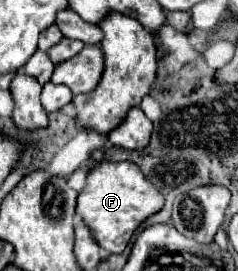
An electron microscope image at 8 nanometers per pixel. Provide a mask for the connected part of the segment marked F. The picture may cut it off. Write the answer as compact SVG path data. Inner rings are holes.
M102 161L90 171L86 187L78 195L76 213L88 223L92 235L96 237L102 249L110 253L122 253L130 243L134 231L162 207L164 207L164 195L154 187L154 183L150 183L142 175L142 171L134 163Z

